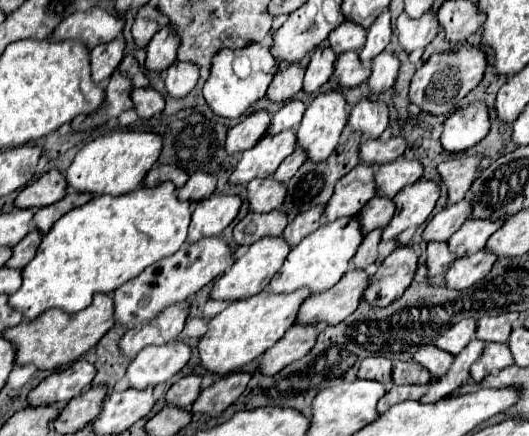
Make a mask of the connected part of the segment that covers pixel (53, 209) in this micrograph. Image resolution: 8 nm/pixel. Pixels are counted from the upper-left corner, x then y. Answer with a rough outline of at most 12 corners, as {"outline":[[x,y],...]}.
{"outline":[[70,191],[64,199],[38,209],[34,223],[48,233],[64,213],[88,203],[92,195]]}

